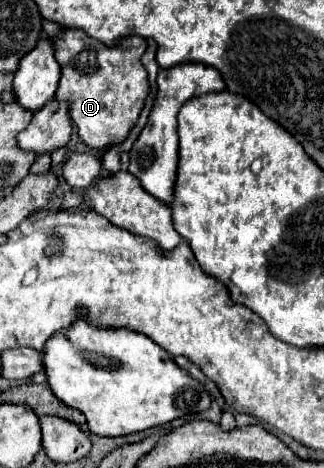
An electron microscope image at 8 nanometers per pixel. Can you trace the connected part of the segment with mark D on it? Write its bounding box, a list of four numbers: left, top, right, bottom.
[50,28,150,150]

